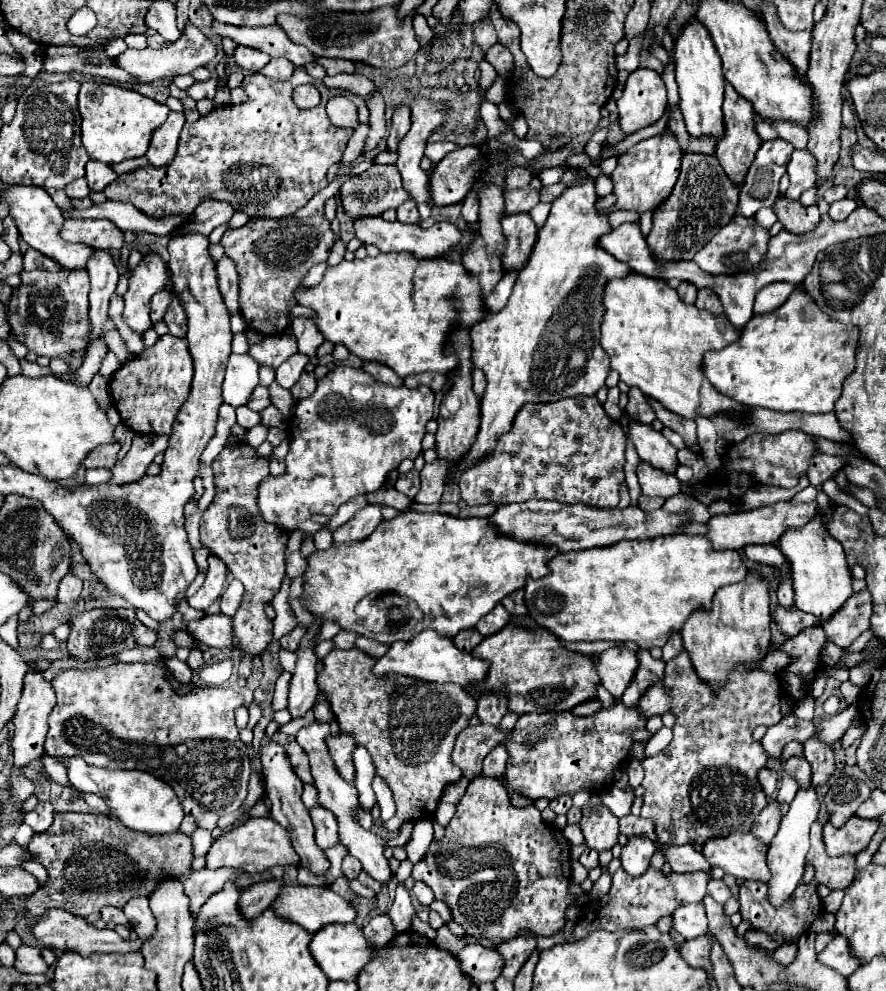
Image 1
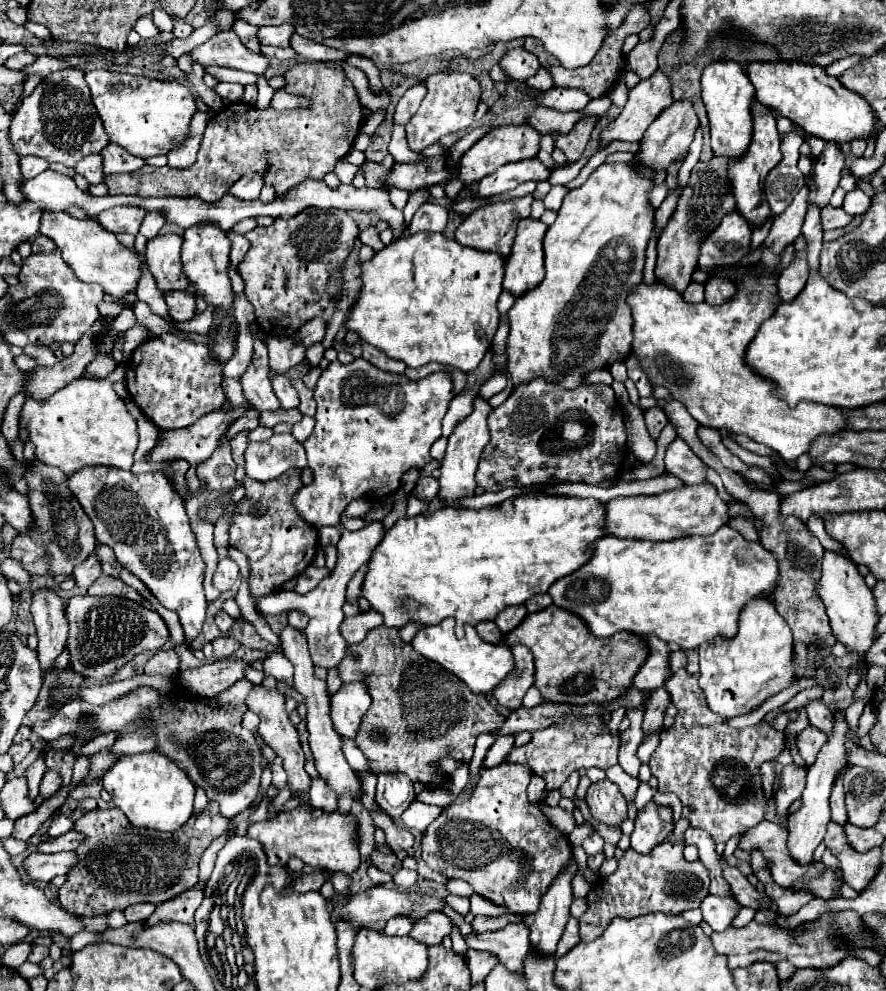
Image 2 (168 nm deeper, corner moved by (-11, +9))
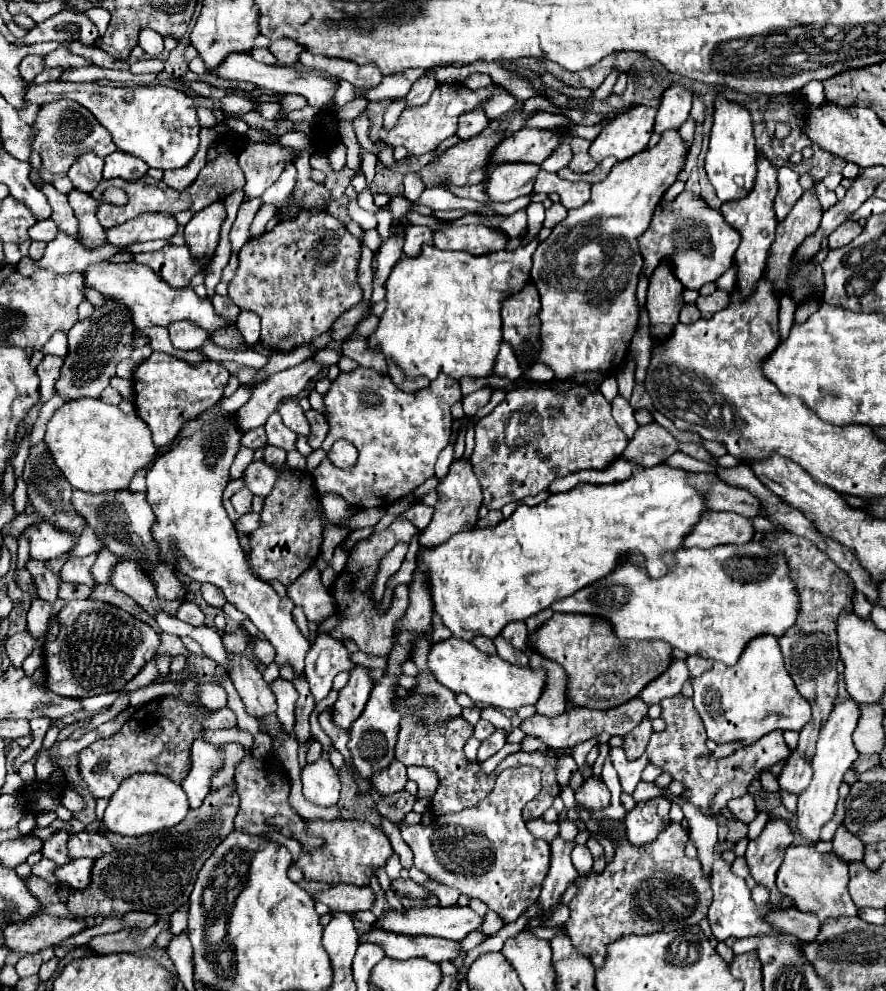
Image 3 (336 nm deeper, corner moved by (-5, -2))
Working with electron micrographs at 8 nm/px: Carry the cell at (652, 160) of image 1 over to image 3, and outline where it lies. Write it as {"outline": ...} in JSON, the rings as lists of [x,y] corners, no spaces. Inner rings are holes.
{"outline":[[[673,83],[673,87],[669,87],[665,95],[661,95],[661,107],[657,109],[655,119],[655,133],[661,135],[667,129],[679,129],[689,117],[691,97],[693,93],[685,85]]]}

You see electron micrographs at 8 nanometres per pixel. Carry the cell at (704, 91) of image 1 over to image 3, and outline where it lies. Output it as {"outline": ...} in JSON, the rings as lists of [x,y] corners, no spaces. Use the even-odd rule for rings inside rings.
{"outline":[[[723,97],[715,99],[715,119],[711,129],[711,139],[709,139],[709,151],[705,157],[705,171],[721,203],[743,199],[743,195],[749,195],[749,191],[755,185],[757,149],[755,149],[751,115],[745,107],[729,103]]]}

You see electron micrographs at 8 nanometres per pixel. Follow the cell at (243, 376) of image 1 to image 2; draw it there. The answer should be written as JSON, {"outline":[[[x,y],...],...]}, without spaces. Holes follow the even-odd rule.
{"outline":[[[255,340],[251,364],[239,376],[245,400],[257,410],[279,410],[279,400],[269,382],[269,356],[263,340]]]}

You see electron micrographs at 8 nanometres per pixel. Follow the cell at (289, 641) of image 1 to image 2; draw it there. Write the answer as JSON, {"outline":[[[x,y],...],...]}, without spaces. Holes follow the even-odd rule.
{"outline":[[[291,610],[289,612],[289,624],[295,628],[295,630],[305,630],[307,628],[307,622],[309,622],[309,618],[303,614],[303,612],[297,612],[297,610]]]}

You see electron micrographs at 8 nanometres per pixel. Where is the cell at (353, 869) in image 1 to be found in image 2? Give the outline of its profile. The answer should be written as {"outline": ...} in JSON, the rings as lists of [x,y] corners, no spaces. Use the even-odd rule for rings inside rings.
{"outline":[[[373,852],[371,854],[371,864],[377,866],[381,872],[389,872],[389,874],[395,874],[401,870],[401,860],[395,856],[395,854],[387,854],[383,856],[381,852]]]}

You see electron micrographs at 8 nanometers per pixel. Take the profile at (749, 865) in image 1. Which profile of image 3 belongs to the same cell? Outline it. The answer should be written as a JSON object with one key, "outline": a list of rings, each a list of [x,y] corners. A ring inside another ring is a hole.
{"outline":[[[813,845],[805,847],[787,847],[783,855],[783,863],[777,871],[777,887],[783,895],[795,899],[795,905],[799,911],[811,911],[817,913],[819,919],[829,917],[857,917],[859,909],[849,899],[847,891],[849,883],[849,865],[833,851],[819,853]]]}

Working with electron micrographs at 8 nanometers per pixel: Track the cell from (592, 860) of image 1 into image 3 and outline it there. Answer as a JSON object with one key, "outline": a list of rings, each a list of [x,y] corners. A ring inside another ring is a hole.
{"outline":[[[575,845],[573,849],[573,865],[579,873],[587,873],[593,865],[593,855],[587,845]]]}

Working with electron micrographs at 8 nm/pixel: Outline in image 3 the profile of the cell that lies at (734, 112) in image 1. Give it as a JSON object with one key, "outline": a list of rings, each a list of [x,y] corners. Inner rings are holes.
{"outline":[[[759,157],[755,189],[745,199],[723,203],[723,207],[721,207],[725,221],[733,229],[737,229],[741,235],[741,245],[735,255],[735,267],[737,267],[737,291],[739,291],[739,295],[743,295],[743,299],[747,299],[755,291],[755,287],[765,271],[767,251],[775,239],[775,225],[777,225],[775,211],[773,211],[775,195],[777,195],[777,171],[765,157]]]}

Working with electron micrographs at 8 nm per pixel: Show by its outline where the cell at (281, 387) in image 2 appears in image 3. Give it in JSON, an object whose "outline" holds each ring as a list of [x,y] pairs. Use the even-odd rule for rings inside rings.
{"outline":[[[287,399],[287,401],[279,407],[279,415],[281,415],[283,423],[285,423],[291,431],[295,431],[297,435],[303,435],[303,437],[309,435],[309,423],[307,423],[305,413],[303,413],[303,409],[301,409],[301,405],[299,405],[297,401],[289,401],[289,399]]]}

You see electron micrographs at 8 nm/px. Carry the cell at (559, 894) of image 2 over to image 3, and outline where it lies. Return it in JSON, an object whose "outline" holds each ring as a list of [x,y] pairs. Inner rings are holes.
{"outline":[[[555,837],[551,843],[551,863],[549,863],[549,875],[545,877],[539,903],[545,909],[545,915],[549,909],[557,903],[561,903],[561,895],[571,885],[571,879],[577,877],[577,869],[571,863],[571,849],[575,847],[573,841],[565,841],[561,837]]]}

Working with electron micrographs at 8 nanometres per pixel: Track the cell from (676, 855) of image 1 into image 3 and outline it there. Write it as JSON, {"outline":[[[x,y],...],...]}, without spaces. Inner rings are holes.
{"outline":[[[785,909],[775,911],[769,921],[793,935],[797,935],[801,941],[813,941],[821,929],[821,921],[813,913],[803,913],[797,909]]]}

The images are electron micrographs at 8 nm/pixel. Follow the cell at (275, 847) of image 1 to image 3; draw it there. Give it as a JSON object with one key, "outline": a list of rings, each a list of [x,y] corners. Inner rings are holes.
{"outline":[[[309,821],[307,823],[309,831],[325,839],[325,847],[313,851],[313,853],[303,853],[301,859],[295,863],[305,879],[311,881],[321,881],[329,885],[339,885],[339,883],[349,883],[357,887],[369,885],[369,879],[375,875],[377,867],[383,867],[387,859],[393,855],[393,847],[389,837],[381,831],[381,827],[375,827],[367,821]]]}

